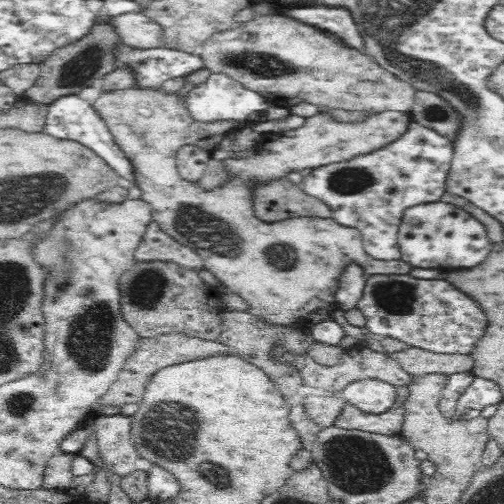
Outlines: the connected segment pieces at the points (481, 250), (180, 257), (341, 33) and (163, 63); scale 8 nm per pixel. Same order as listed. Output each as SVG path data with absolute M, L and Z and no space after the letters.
M434 201L408 208L398 230L401 260L413 268L476 268L496 243L491 242L487 229L470 212L446 202Z
M151 221L142 240L133 252L136 261L166 261L186 268L202 268L200 256L162 231L158 222Z
M308 6L308 8L292 8L284 10L284 16L294 18L298 22L316 26L320 30L326 30L344 45L364 52L364 39L358 30L354 20L350 20L348 12L342 12L342 8L322 8L322 6Z
M121 41L111 48L111 56L116 67L126 66L133 74L133 87L135 90L158 90L166 80L186 76L202 68L201 58L198 54L190 54L180 50L166 48L165 46L141 49L132 48L132 42Z

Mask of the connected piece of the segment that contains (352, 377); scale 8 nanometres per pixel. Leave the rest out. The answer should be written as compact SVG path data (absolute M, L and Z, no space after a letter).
M280 344L274 346L270 354L272 354L272 358L276 362L288 364L288 366L299 370L304 382L308 382L314 388L322 388L326 392L340 392L347 384L360 379L385 380L395 387L407 387L413 380L413 377L406 374L404 369L398 364L398 361L390 354L382 354L382 352L376 352L368 347L348 350L348 352L343 353L341 361L335 365L322 364L314 360L309 353L294 354L290 348L286 350Z

